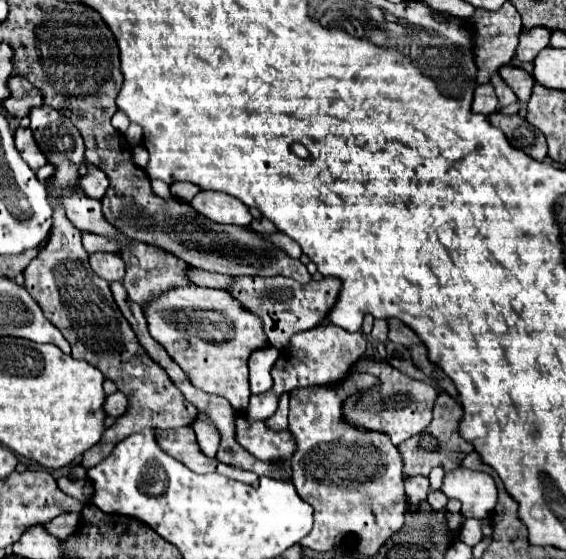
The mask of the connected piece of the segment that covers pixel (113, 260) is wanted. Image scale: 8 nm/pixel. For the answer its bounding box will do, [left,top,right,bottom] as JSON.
[89,253,125,283]

